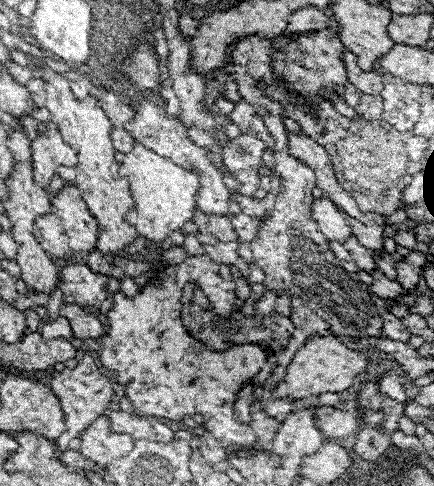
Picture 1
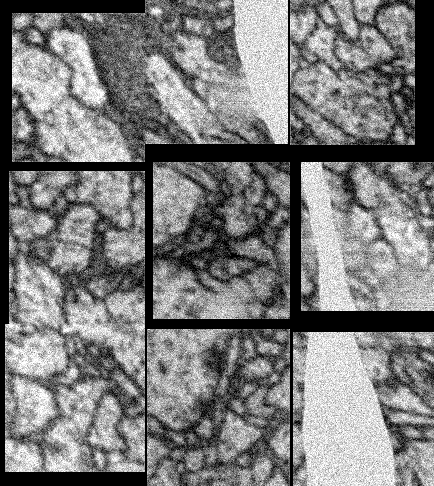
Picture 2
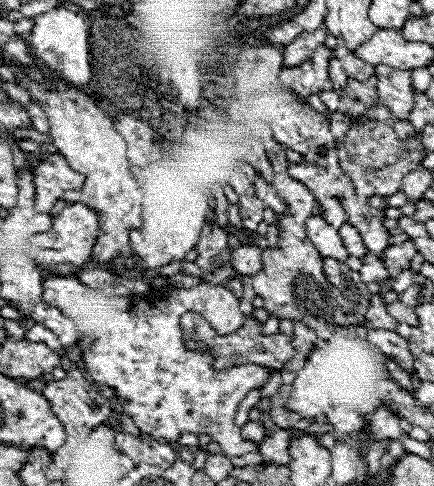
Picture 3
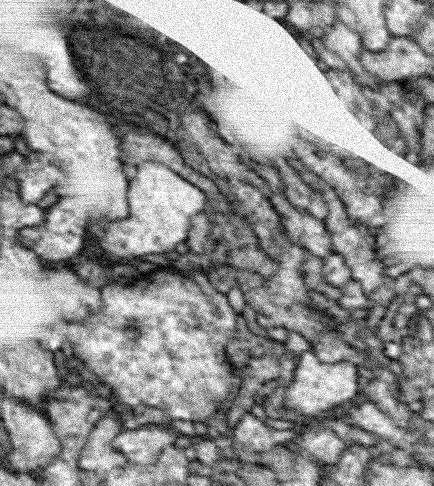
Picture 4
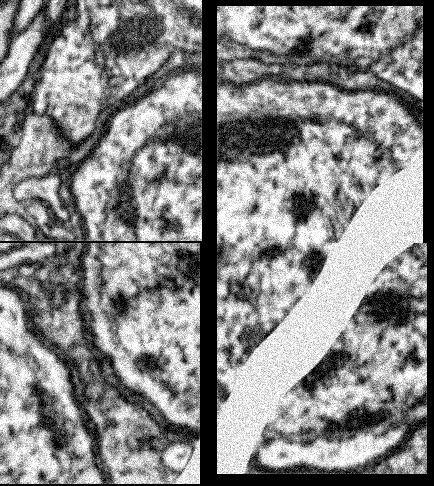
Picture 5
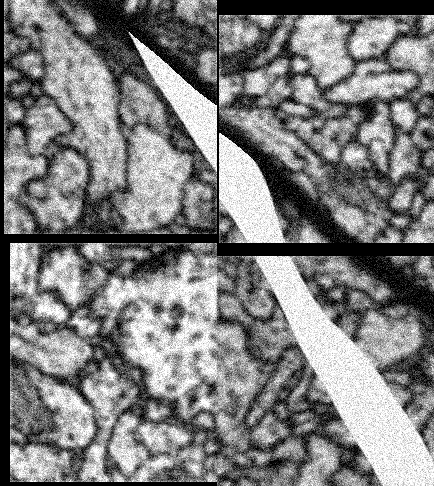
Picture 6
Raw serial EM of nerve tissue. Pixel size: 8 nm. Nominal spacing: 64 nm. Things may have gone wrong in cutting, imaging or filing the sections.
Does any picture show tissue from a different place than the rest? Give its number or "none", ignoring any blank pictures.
5

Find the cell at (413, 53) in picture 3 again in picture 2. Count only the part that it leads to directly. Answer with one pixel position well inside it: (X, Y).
(371, 48)

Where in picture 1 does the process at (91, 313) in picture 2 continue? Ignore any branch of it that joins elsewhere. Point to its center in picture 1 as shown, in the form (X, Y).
(79, 286)

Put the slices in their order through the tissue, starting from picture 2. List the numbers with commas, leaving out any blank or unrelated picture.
2, 4, 6, 3, 1

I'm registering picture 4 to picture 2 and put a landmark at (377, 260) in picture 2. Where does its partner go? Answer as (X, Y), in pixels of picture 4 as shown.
(344, 298)

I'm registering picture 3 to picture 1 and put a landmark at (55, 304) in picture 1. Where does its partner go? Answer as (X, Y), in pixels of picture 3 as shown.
(32, 307)

